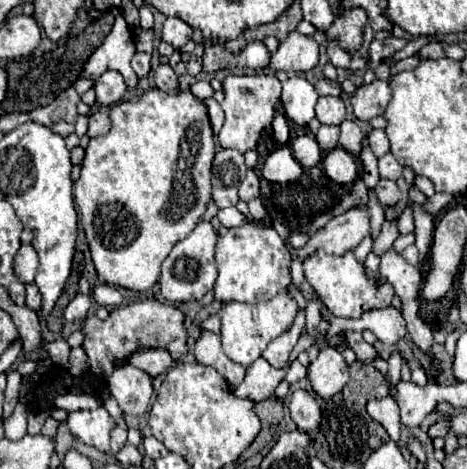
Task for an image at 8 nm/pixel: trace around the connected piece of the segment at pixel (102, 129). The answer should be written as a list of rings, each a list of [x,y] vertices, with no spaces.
[[[94,106],[92,108],[92,114],[88,116],[90,120],[90,126],[88,126],[88,136],[94,138],[94,136],[104,136],[110,132],[112,124],[110,124],[110,116],[108,116],[108,108],[102,108],[102,106]]]

